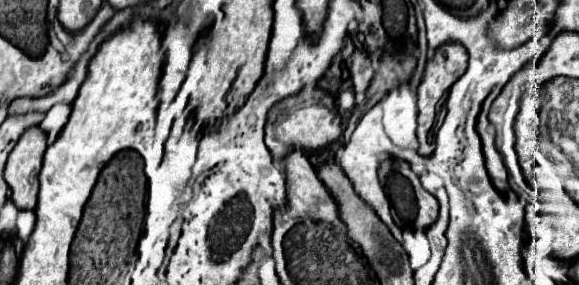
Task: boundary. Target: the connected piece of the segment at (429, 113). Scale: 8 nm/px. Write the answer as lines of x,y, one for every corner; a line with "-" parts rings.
446,43
446,45
440,45
436,51
434,51
434,57
430,57
426,61
426,69
424,69
424,75
422,75
422,81
418,85
418,151
420,155
430,155
434,151
432,147
432,141
430,141
430,129
434,127
434,119
436,119
436,103
444,97
444,93
450,89
450,85
466,71
466,65
468,65
468,53
464,49
464,45
460,43

